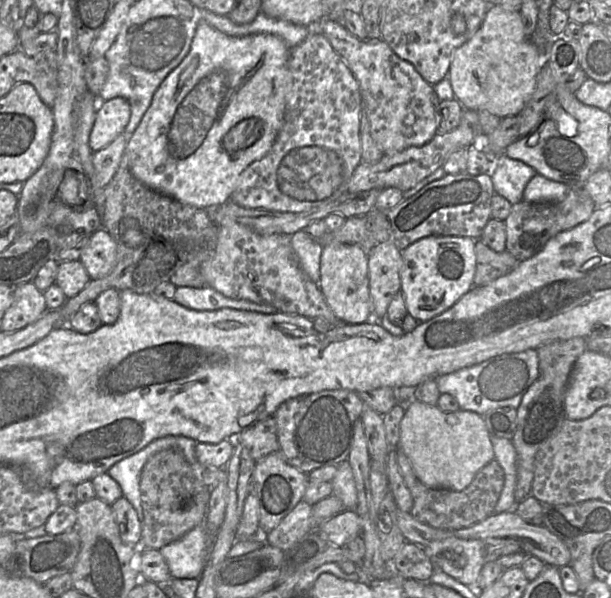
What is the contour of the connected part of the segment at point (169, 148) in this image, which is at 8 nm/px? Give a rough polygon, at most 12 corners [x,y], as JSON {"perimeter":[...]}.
{"perimeter":[[205,20],[128,138],[132,175],[216,209],[290,93],[276,35]]}

